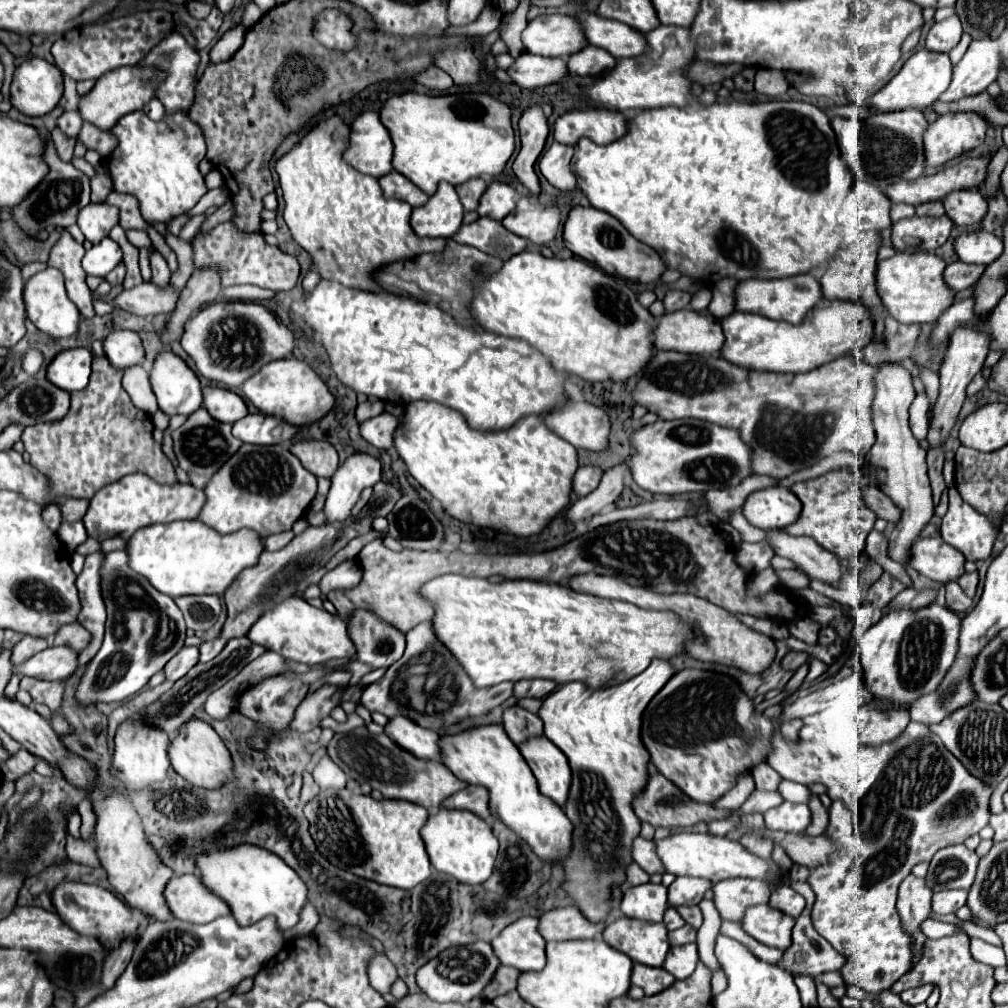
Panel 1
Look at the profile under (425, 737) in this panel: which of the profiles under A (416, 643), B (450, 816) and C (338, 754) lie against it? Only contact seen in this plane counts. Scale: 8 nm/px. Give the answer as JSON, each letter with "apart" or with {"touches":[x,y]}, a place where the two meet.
{"A":{"touches":[415,723]},"B":"apart","C":{"touches":[407,751]}}

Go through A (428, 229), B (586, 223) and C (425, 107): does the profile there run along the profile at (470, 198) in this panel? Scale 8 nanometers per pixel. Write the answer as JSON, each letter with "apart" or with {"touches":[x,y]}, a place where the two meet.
{"A":{"touches":[460,199]},"B":"apart","C":{"touches":[473,178]}}

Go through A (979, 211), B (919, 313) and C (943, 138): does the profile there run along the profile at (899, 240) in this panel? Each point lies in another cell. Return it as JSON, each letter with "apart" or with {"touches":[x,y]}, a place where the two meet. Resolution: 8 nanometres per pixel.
{"A":{"touches":[950,219]},"B":{"touches":[915,251]},"C":"apart"}

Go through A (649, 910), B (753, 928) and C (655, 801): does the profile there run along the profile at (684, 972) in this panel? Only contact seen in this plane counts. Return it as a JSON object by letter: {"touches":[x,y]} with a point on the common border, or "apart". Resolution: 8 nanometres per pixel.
{"A":"apart","B":"apart","C":"apart"}

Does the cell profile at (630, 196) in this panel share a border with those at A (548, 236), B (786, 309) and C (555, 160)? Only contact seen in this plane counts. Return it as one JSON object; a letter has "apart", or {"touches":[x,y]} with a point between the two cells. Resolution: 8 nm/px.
{"A":"apart","B":{"touches":[775,277]},"C":{"touches":[570,168]}}

